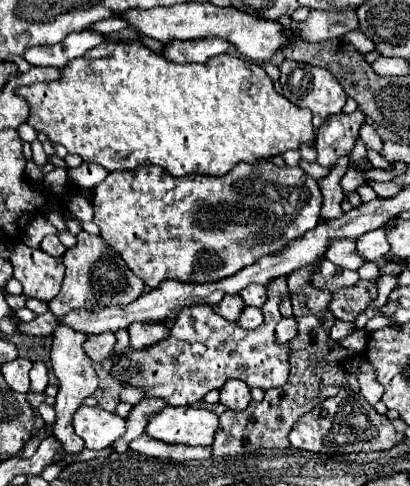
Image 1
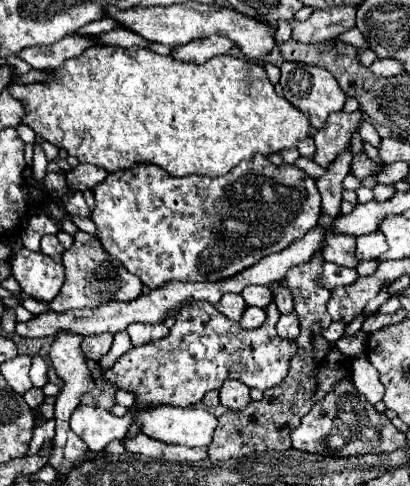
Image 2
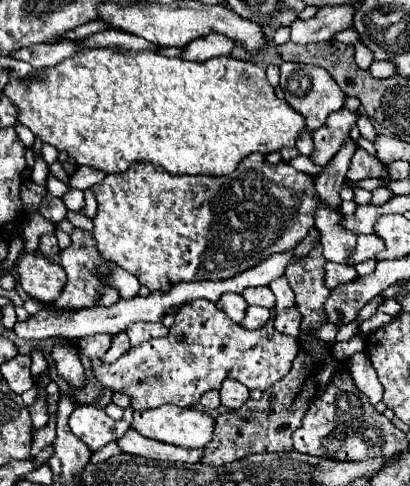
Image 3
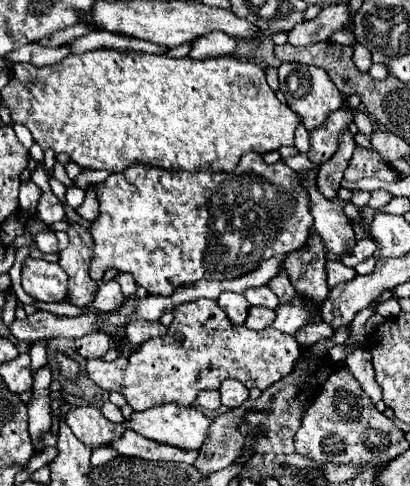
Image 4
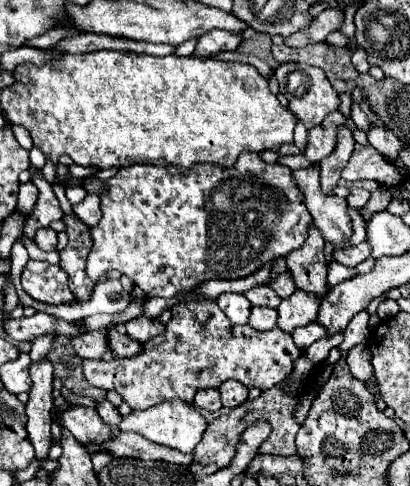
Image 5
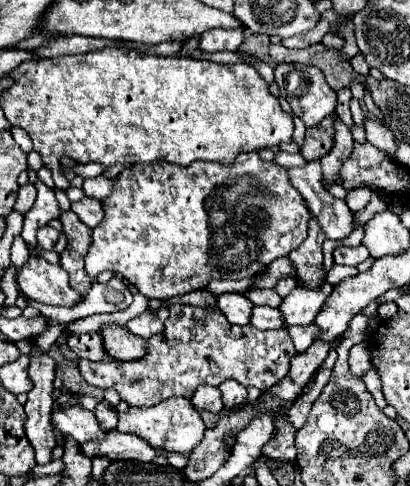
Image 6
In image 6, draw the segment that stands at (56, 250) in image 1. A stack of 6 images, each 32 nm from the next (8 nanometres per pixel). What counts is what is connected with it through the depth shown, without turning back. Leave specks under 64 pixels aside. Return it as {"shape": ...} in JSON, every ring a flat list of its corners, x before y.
{"shape":[[44,226,44,228,38,230,36,240,38,240,38,248,42,248,42,250,54,250,54,244,58,240,58,230,54,230,50,226]]}

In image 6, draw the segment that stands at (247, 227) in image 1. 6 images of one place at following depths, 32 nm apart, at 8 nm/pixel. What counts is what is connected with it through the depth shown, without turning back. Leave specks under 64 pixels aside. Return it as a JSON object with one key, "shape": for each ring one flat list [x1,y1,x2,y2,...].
{"shape":[[244,152,230,166,218,162,193,162,188,168,176,164,132,164,112,182,112,194,102,200,104,218,92,230,86,272,92,282,104,270,120,272,146,298,168,300,188,294,204,288,212,278,240,280,254,276,272,260,298,248,304,242,310,220,304,198,292,188,286,168,260,160,258,152]]}

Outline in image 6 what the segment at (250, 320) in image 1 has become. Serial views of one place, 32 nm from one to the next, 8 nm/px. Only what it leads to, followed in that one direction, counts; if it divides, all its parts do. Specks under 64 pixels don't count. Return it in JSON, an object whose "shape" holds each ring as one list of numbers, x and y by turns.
{"shape":[[256,306,252,310,250,324,258,330,272,330,272,328,282,328,282,314,276,308,270,306]]}

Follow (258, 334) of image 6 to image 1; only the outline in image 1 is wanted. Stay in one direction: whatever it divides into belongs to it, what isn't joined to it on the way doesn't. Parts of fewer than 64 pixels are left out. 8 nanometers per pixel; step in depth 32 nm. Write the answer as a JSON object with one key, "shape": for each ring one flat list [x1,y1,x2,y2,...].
{"shape":[[280,276,280,280,270,280,266,288,268,300,262,308,264,322,254,330,238,328,234,322,218,316,208,304,182,308,182,312,176,316,170,336,164,342,132,352,122,360,124,366,140,368,140,374,130,374,126,382,146,390,146,396,160,396,168,400,172,406,198,402,210,390,222,388,230,378,238,378,250,388,258,386,262,390,278,388,288,382,290,348,274,344,274,328,282,320,282,314,278,312,280,296,288,296,288,278]]}

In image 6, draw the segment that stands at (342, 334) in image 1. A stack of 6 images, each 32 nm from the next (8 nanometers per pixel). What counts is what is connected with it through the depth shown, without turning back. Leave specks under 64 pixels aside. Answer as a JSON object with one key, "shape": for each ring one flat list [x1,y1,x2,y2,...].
{"shape":[[308,324,308,326,292,326,290,330,290,338,296,346,296,350,302,354,314,340,318,340,318,334,320,330,316,330,314,324]]}

